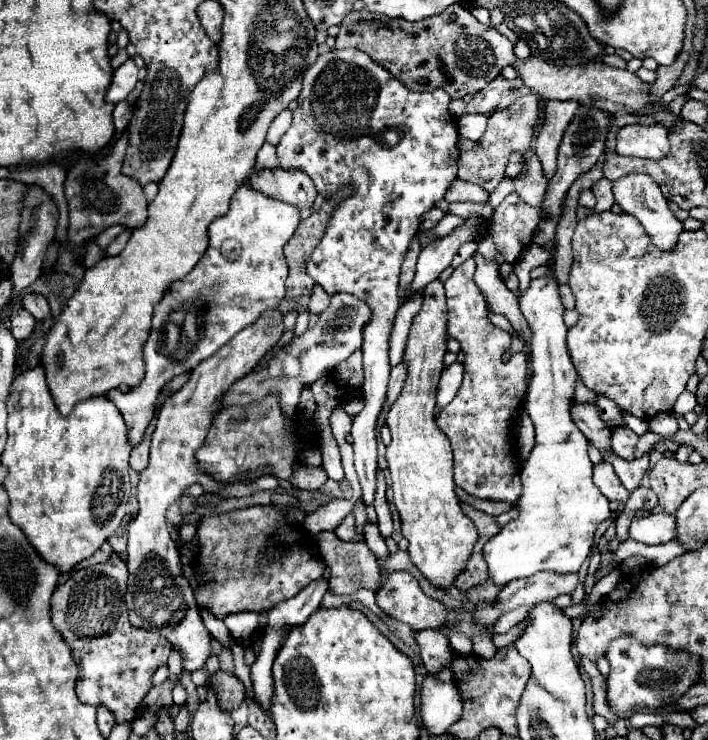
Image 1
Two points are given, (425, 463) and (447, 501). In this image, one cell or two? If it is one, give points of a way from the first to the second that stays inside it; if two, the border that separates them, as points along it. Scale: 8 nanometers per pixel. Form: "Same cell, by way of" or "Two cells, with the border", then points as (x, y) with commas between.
Same cell, by way of (436, 482)

